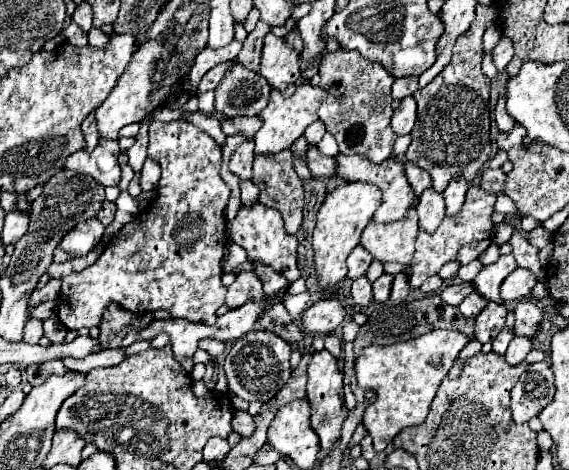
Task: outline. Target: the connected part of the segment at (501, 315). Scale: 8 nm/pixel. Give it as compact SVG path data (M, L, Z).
M490 302L476 316L476 328L474 328L476 340L480 340L480 342L494 340L500 334L500 330L504 328L504 324L506 324L506 314L508 314L506 306L496 304L496 302Z

